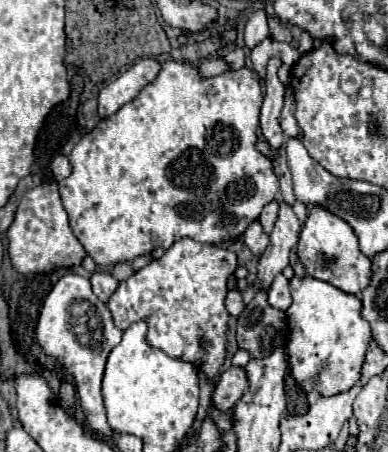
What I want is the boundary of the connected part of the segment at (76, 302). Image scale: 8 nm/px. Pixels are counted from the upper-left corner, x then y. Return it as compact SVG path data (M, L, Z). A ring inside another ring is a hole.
M64 274L40 310L40 320L36 328L36 338L46 354L58 358L64 368L74 376L74 384L80 396L82 410L86 414L88 428L98 434L106 436L112 434L106 422L106 410L100 394L100 382L104 374L104 364L114 346L122 340L122 330L118 330L112 322L108 306L94 296L90 288L90 280L80 274Z

